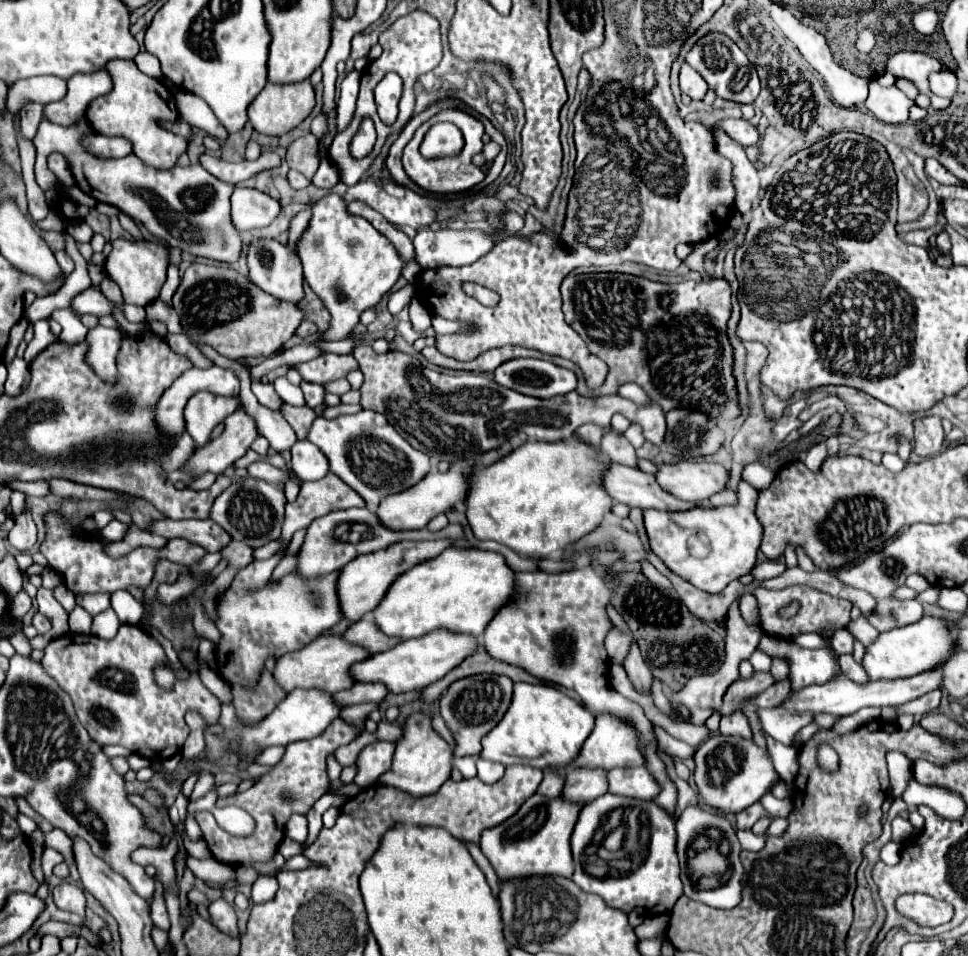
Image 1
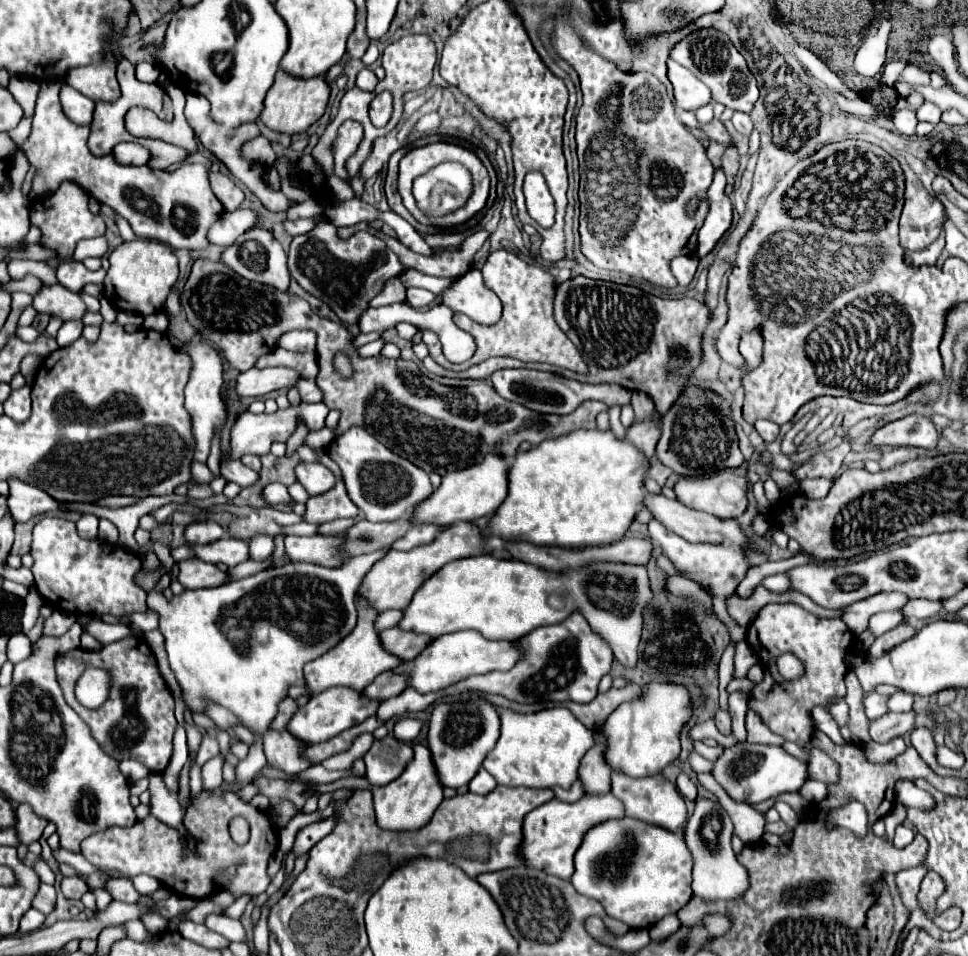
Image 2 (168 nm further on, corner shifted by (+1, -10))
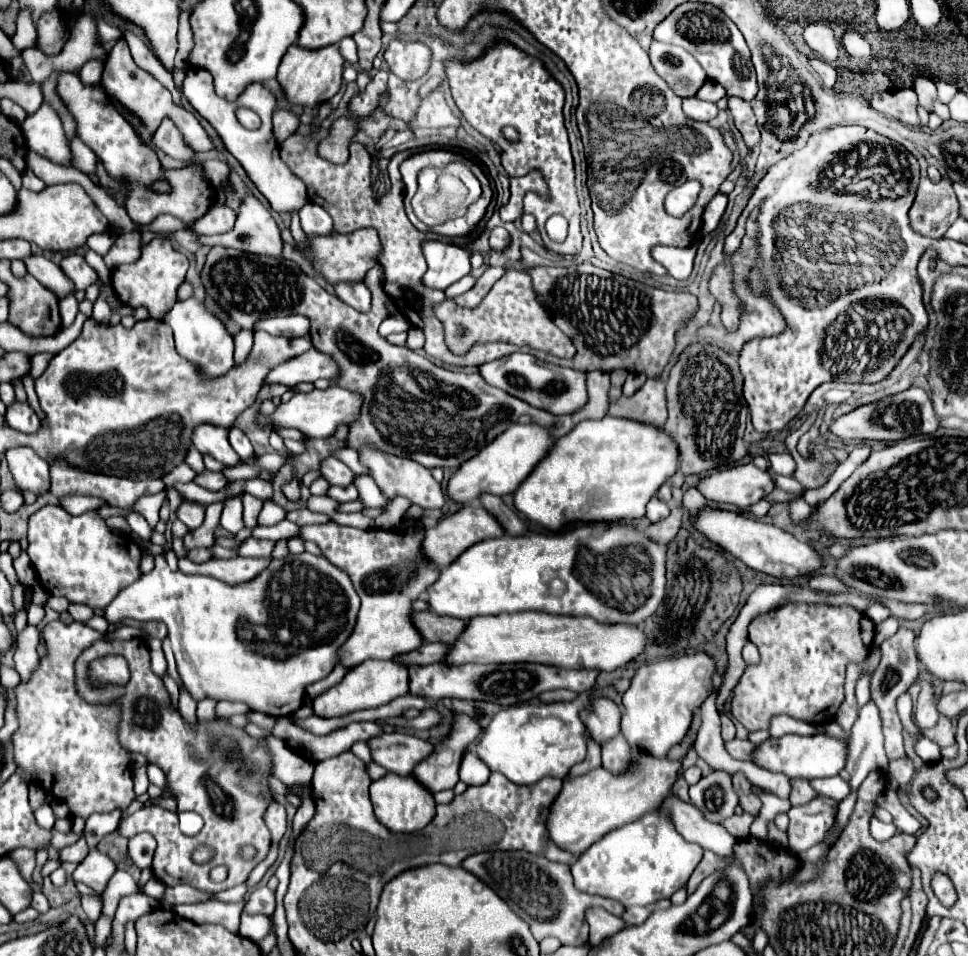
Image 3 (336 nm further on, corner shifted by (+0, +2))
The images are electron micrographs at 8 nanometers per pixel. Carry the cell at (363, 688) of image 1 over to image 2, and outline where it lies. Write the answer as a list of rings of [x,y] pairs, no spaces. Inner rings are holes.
[[[389,670],[389,672],[379,674],[379,676],[375,678],[375,682],[369,684],[363,692],[365,692],[369,698],[387,700],[387,698],[393,698],[393,696],[399,696],[405,688],[407,688],[405,674],[393,674],[393,672]]]

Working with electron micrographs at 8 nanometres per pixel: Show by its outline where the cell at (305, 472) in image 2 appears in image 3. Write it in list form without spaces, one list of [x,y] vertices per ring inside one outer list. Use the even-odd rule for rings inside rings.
[[[332,456],[320,462],[320,474],[330,484],[338,484],[338,486],[348,486],[348,484],[352,484],[352,478],[354,478],[354,472]]]

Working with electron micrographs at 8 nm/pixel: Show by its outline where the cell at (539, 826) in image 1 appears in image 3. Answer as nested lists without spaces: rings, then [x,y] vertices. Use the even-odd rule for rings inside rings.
[[[634,750],[634,754],[636,762],[626,774],[616,776],[600,766],[580,778],[564,782],[560,794],[550,804],[546,820],[550,840],[554,840],[556,846],[580,856],[594,844],[594,840],[598,840],[598,836],[606,834],[606,830],[614,830],[626,822],[632,822],[634,818],[640,818],[662,804],[662,798],[670,792],[678,776],[680,760],[654,758],[640,750]]]

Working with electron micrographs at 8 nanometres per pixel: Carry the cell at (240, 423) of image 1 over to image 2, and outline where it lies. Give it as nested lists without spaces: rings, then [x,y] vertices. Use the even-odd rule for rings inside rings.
[[[301,402],[299,406],[291,406],[287,410],[277,410],[273,414],[251,414],[249,410],[243,410],[231,430],[231,448],[229,454],[233,458],[241,458],[243,454],[269,454],[271,444],[273,442],[287,442],[291,438],[291,434],[295,432],[297,424],[303,422],[307,426],[309,432],[313,430],[321,430],[325,426],[325,418],[329,414],[329,408],[323,402],[317,404],[305,404]]]

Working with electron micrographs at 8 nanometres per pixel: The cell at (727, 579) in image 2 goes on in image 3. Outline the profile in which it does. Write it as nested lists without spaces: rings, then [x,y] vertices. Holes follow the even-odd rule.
[[[652,498],[650,502],[648,502],[648,508],[646,508],[648,512],[646,512],[646,518],[650,520],[650,522],[658,522],[658,520],[662,520],[662,518],[668,518],[668,514],[670,514],[670,508],[664,504],[664,502],[660,502],[658,498]]]

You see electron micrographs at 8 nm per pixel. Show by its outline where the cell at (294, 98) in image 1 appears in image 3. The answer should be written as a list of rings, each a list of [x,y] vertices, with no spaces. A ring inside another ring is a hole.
[[[296,44],[288,48],[284,54],[280,66],[278,66],[278,76],[276,80],[280,82],[284,96],[290,104],[298,106],[320,106],[322,102],[330,100],[342,86],[342,66],[344,58],[338,52],[338,46],[326,46],[320,50],[304,50]]]

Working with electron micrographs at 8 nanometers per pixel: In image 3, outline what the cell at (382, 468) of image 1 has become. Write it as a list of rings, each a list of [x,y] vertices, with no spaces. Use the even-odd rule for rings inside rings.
[[[368,444],[358,450],[362,466],[368,468],[368,474],[376,480],[378,488],[388,500],[394,500],[396,496],[404,496],[412,500],[412,504],[418,504],[422,508],[442,508],[444,506],[444,492],[440,484],[434,480],[432,472],[426,466],[420,466],[418,462],[412,462],[410,458],[398,458],[394,454],[382,452],[380,448]]]

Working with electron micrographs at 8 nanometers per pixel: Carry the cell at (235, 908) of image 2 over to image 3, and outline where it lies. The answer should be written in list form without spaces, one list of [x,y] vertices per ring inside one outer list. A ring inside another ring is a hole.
[[[272,844],[272,850],[270,850],[270,854],[252,870],[252,874],[248,876],[248,880],[246,880],[246,886],[248,888],[254,888],[260,880],[262,880],[262,876],[266,874],[266,870],[274,864],[274,860],[276,860],[276,856],[278,856],[278,844]]]

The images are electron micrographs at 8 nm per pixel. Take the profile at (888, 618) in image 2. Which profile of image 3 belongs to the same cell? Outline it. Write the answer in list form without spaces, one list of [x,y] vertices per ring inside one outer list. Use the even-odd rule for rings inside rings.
[[[874,604],[874,606],[870,606],[870,610],[866,610],[866,616],[868,616],[874,624],[880,624],[882,620],[886,620],[886,618],[890,616],[890,610],[888,610],[886,606],[882,606],[882,604]]]

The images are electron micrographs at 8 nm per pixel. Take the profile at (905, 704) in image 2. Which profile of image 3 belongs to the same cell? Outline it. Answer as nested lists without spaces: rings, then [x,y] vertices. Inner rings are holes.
[[[908,692],[898,696],[898,714],[900,714],[903,727],[906,728],[909,734],[911,736],[918,736],[919,730],[912,722],[912,698],[910,698]]]

